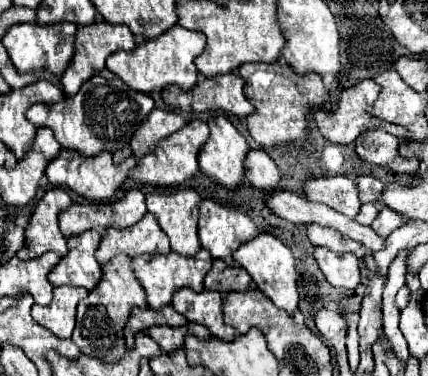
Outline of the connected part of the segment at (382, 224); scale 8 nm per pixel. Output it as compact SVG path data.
M384 207L384 209L380 209L378 217L374 219L372 229L378 231L378 235L388 237L394 229L398 229L398 227L400 227L402 223L406 223L406 221L408 221L408 219L402 219L402 215L394 215L394 211L390 211L388 207Z

